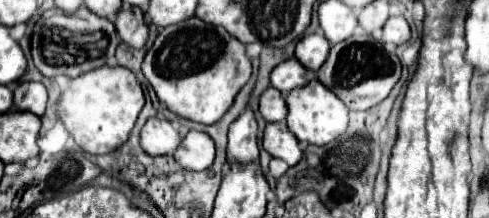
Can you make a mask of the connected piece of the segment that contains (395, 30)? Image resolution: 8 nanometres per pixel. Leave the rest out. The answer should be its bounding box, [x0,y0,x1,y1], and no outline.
[383,16,411,44]

